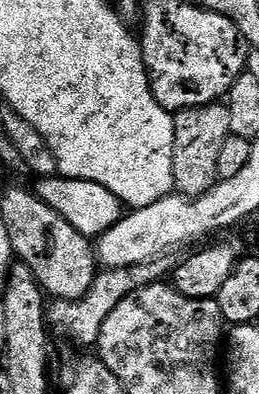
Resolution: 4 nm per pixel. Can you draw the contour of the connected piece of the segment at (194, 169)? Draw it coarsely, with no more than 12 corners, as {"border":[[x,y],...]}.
{"border":[[225,103],[173,113],[174,187],[203,196],[218,183],[232,121]]}

